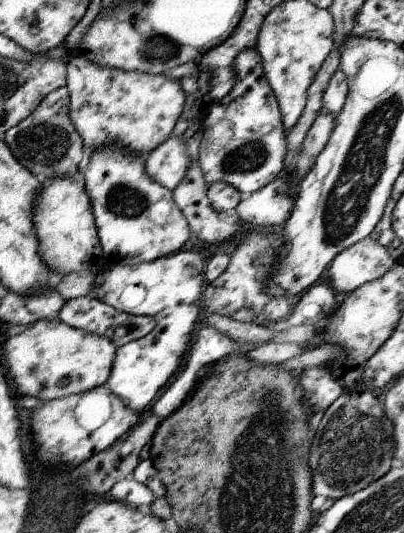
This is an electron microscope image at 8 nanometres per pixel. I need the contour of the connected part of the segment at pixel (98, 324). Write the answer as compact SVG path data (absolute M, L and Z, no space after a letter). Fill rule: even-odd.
M89 294L87 296L81 296L81 298L67 300L61 306L57 318L59 318L59 322L69 324L71 328L79 328L79 330L87 330L87 332L93 332L93 334L111 338L117 348L125 348L127 344L145 338L155 328L155 318L151 318L151 316L133 316L133 314L119 312L119 310L111 308L111 306L101 304L97 298L91 298Z

